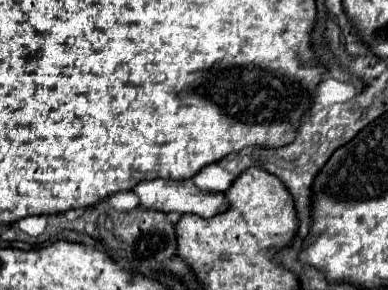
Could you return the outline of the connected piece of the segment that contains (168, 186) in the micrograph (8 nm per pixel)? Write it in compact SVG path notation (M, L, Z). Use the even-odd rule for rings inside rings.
M154 179L140 181L132 189L140 199L142 209L156 209L162 213L194 213L202 217L212 217L226 209L226 199L222 193L198 189L192 179L170 181L170 179Z

